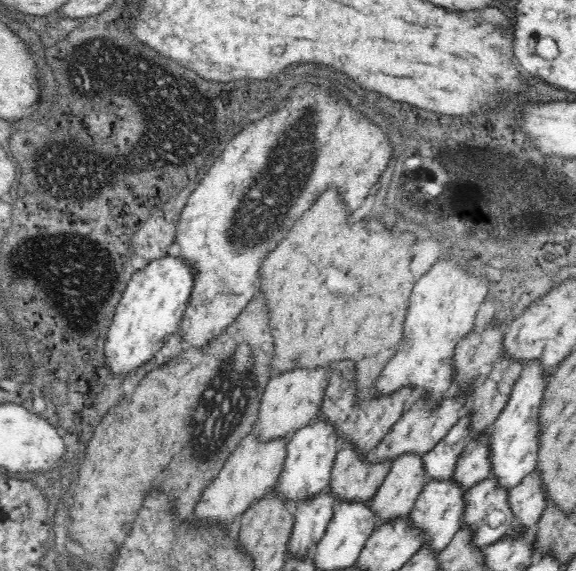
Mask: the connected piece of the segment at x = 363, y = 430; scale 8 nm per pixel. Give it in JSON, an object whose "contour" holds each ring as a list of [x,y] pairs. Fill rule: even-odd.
{"contour":[[[339,361],[333,365],[319,417],[331,419],[331,423],[339,431],[341,441],[351,439],[359,447],[359,451],[363,451],[365,455],[371,455],[375,445],[381,443],[381,439],[391,431],[391,427],[403,417],[403,413],[407,411],[407,405],[415,399],[415,389],[411,385],[405,385],[389,395],[379,393],[379,395],[361,399],[359,389],[355,387],[355,371],[357,367],[353,361]]]}

